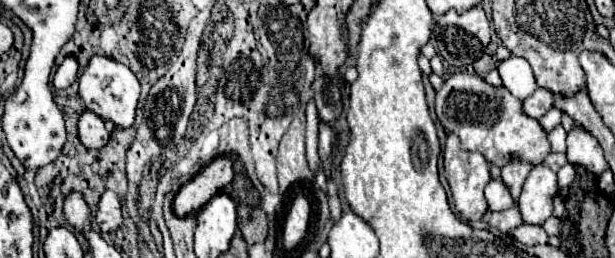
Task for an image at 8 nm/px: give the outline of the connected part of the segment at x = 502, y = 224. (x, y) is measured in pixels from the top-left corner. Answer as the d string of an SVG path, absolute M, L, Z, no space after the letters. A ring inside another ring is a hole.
M511 207L511 209L501 211L501 213L491 213L491 219L489 219L489 225L499 229L501 233L511 233L521 223L523 221L521 221L521 213L517 207Z

